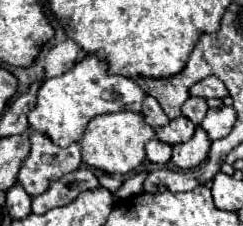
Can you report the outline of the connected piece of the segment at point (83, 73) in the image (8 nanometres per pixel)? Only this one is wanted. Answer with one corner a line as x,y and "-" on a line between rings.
85,56
79,60
69,72
47,78
39,92
37,92
37,104
29,112
29,128
33,132
47,134
49,140
61,148
67,148
73,142
79,142
83,138
87,122
97,114
109,114
109,112
121,112
121,110
133,110
141,112
145,92
139,88
137,82
125,76
109,76
107,64
95,56

